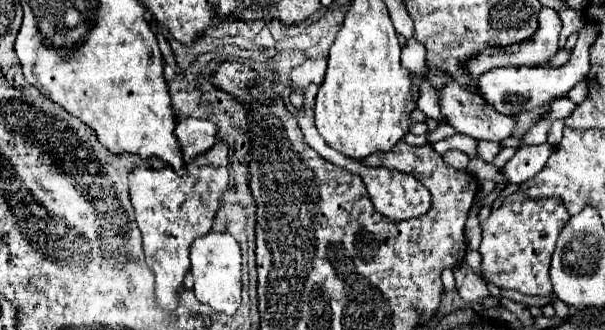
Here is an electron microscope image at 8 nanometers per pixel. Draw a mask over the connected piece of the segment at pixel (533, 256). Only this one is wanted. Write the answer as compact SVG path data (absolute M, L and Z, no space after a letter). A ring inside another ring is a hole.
M519 191L511 193L507 199L503 199L501 207L491 211L487 221L481 225L483 239L481 239L479 253L483 257L483 261L481 261L483 277L501 289L515 289L523 295L551 295L553 285L549 279L549 263L551 263L551 255L555 251L557 237L559 237L561 229L567 225L567 221L569 221L569 213L565 211L565 207L559 199L553 197L553 199L533 201L533 199L525 199L525 195L521 195Z

